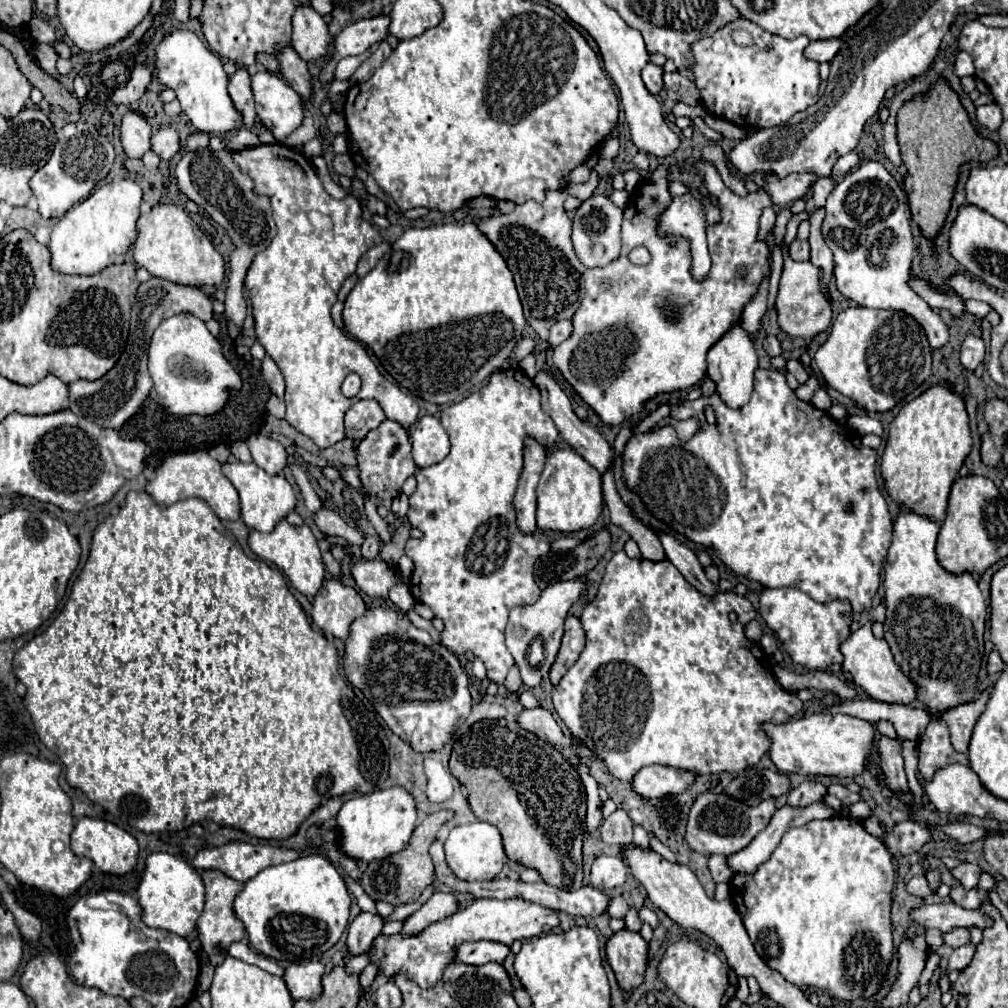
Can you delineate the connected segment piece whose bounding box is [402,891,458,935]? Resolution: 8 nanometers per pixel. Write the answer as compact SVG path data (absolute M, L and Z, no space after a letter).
M436 891L424 905L422 909L418 909L414 915L410 915L406 919L406 925L402 929L404 935L414 935L418 931L422 931L424 927L428 927L430 923L434 921L440 921L440 919L446 919L450 913L454 913L458 909L458 903L456 903L456 897L452 893L442 893L442 891Z

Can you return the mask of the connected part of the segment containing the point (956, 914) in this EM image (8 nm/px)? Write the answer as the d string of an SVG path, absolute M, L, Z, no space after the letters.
M940 903L940 905L922 905L916 909L910 909L910 917L914 923L926 929L938 929L938 931L950 931L954 927L970 927L976 925L980 929L990 925L990 919L980 913L978 909L968 911L954 903Z

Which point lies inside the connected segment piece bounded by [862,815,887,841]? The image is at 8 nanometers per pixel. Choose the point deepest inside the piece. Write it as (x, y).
(872, 824)

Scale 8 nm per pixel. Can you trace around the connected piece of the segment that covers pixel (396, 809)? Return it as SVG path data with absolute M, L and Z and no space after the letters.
M398 785L354 797L342 805L336 817L336 827L340 829L340 849L360 863L370 863L374 859L394 855L408 845L410 835L416 827L416 817L418 811L414 797L410 791Z

